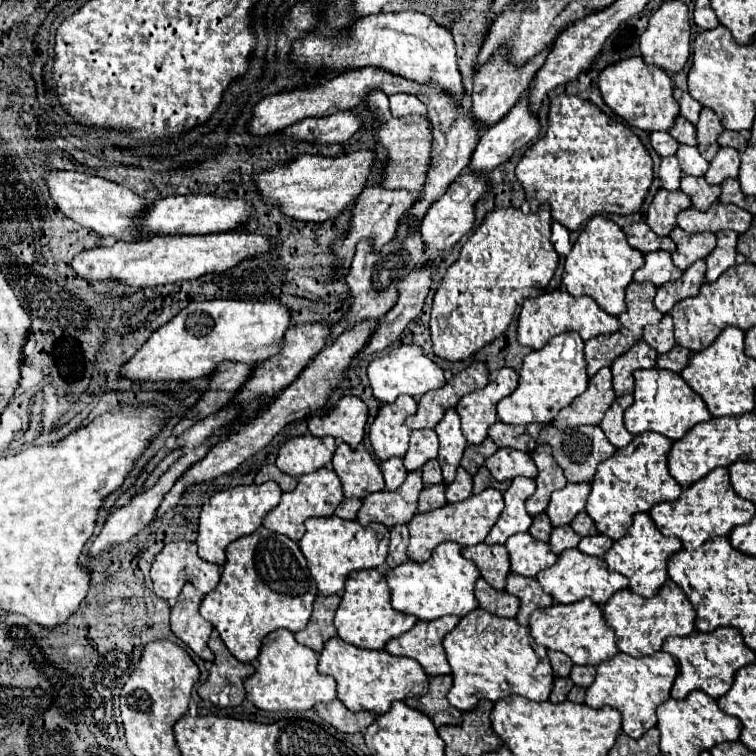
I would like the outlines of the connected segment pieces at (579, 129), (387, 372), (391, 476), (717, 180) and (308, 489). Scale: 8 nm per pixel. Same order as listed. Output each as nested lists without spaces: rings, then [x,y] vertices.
[[[563,94],[551,104],[545,136],[525,148],[515,174],[525,188],[531,212],[537,212],[541,204],[549,204],[555,222],[563,224],[567,230],[577,230],[583,222],[597,214],[639,212],[653,182],[653,162],[641,140],[625,124],[609,118],[587,100]]]
[[[403,344],[393,348],[387,356],[383,358],[375,358],[369,368],[367,368],[367,376],[369,376],[369,384],[373,390],[373,396],[383,402],[395,402],[399,394],[409,394],[413,398],[421,398],[423,394],[427,394],[429,390],[437,390],[441,386],[445,386],[445,376],[443,370],[431,362],[423,350],[415,344]]]
[[[389,458],[389,460],[381,462],[381,472],[385,476],[385,484],[387,484],[385,488],[389,492],[397,490],[407,478],[407,470],[403,466],[403,458]]]
[[[721,148],[713,158],[705,180],[709,184],[721,184],[725,178],[737,178],[739,172],[739,152],[733,148]]]
[[[321,468],[317,472],[311,472],[311,474],[305,474],[299,478],[297,482],[297,488],[293,492],[287,492],[281,496],[281,502],[277,508],[273,508],[265,518],[263,518],[263,526],[267,530],[273,530],[273,532],[279,532],[279,534],[285,534],[289,536],[291,540],[299,542],[305,534],[305,526],[303,522],[307,518],[325,518],[325,516],[331,516],[335,512],[335,508],[341,504],[343,500],[343,488],[341,488],[341,482],[337,478],[337,474],[333,470],[327,470],[327,468]]]

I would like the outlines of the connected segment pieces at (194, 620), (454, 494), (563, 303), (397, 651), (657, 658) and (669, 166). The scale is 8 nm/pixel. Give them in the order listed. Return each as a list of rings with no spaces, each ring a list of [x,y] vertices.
[[[185,584],[177,598],[177,604],[171,608],[171,630],[199,658],[213,660],[213,652],[207,646],[213,626],[199,614],[201,600],[203,594],[193,584]]]
[[[459,468],[457,470],[457,476],[455,476],[455,482],[447,486],[447,502],[463,502],[465,498],[471,496],[471,476],[467,470]]]
[[[555,290],[555,292],[547,292],[541,294],[537,298],[527,298],[521,306],[521,314],[519,314],[519,328],[517,328],[517,336],[519,342],[523,346],[529,346],[533,350],[543,348],[553,336],[563,334],[563,332],[577,332],[583,340],[601,336],[601,334],[613,334],[619,330],[619,320],[615,316],[609,316],[607,312],[603,312],[597,302],[593,302],[593,298],[589,296],[571,296],[563,290]]]
[[[445,616],[433,622],[417,622],[409,632],[393,638],[385,650],[393,656],[417,660],[427,676],[451,674],[451,666],[443,650],[443,638],[457,626],[457,620],[461,618]]]
[[[619,652],[615,658],[609,658],[609,660],[605,660],[605,662],[601,662],[597,666],[597,676],[595,676],[595,682],[587,688],[585,704],[591,706],[591,708],[611,706],[611,708],[619,710],[621,716],[623,716],[623,732],[627,736],[631,736],[631,738],[641,738],[649,728],[653,728],[657,724],[655,708],[669,698],[669,692],[671,692],[671,686],[675,682],[675,676],[677,676],[677,664],[667,652],[657,652],[657,654],[647,656],[647,658],[633,658],[629,654]]]
[[[675,156],[669,158],[661,158],[661,166],[659,166],[659,178],[665,190],[679,190],[679,180],[681,180],[683,172],[679,168],[679,162]]]

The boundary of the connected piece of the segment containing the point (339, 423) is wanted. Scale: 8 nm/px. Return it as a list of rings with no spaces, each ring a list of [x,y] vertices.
[[[343,396],[335,408],[331,408],[325,414],[317,414],[309,420],[309,432],[317,438],[321,436],[333,436],[349,444],[351,448],[357,448],[357,444],[365,436],[365,424],[367,424],[367,406],[357,396]]]

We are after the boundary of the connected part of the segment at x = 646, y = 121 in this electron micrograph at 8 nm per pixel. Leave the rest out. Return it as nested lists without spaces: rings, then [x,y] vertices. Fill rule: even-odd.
[[[627,58],[607,66],[599,74],[599,90],[605,104],[619,118],[623,118],[629,126],[645,132],[669,130],[679,116],[679,106],[673,98],[673,84],[669,74],[661,68],[645,64],[643,58]]]

